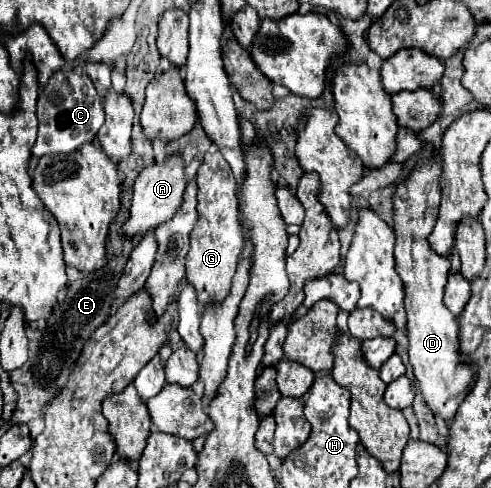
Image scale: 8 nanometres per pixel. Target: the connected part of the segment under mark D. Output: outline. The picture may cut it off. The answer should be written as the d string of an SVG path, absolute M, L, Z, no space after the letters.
M419 159L415 163L415 169L411 175L397 183L393 193L393 231L395 231L395 269L405 285L405 311L407 311L407 337L409 337L409 363L413 367L413 375L421 385L423 397L429 405L429 409L439 415L443 421L451 421L453 413L461 405L461 401L467 397L467 391L473 387L473 369L469 363L461 361L461 355L457 353L457 317L449 313L449 309L443 303L443 289L449 275L449 259L443 255L437 255L427 237L433 231L433 225L437 221L439 213L439 201L441 201L441 163L431 159Z

